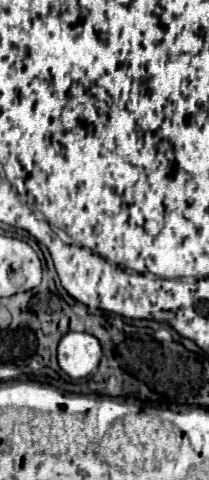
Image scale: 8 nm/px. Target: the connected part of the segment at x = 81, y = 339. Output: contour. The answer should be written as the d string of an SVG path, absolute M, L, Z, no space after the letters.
M69 332L59 342L59 366L71 378L91 374L101 360L99 340L87 332Z

